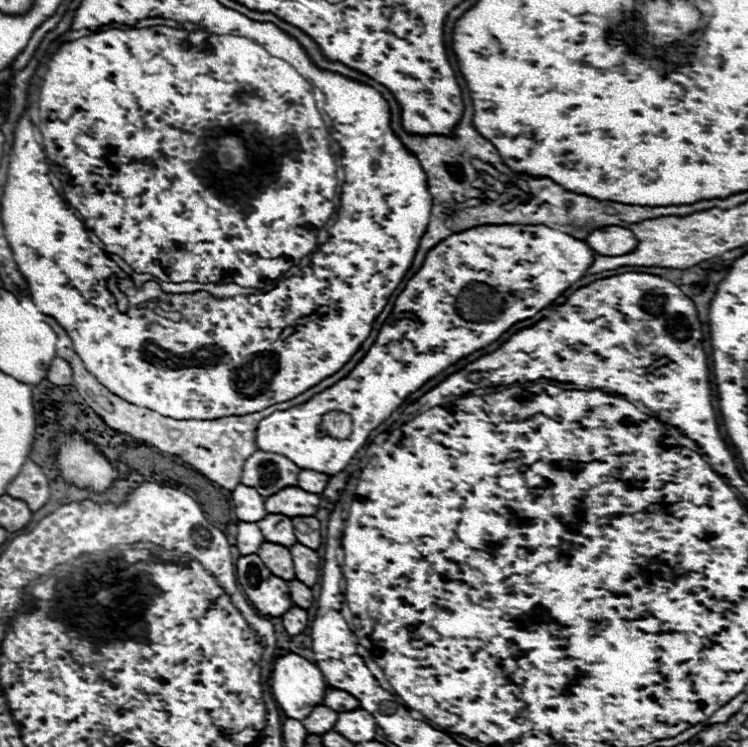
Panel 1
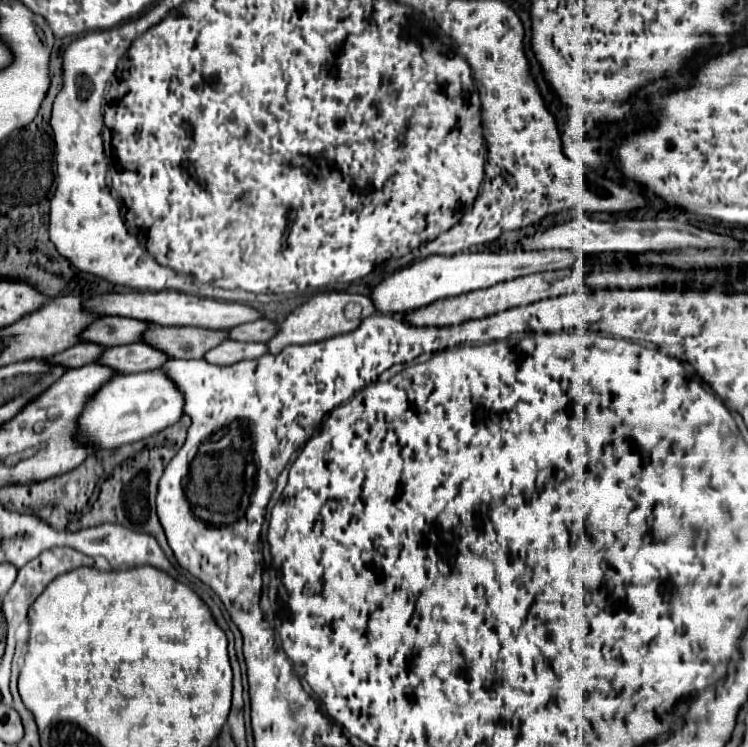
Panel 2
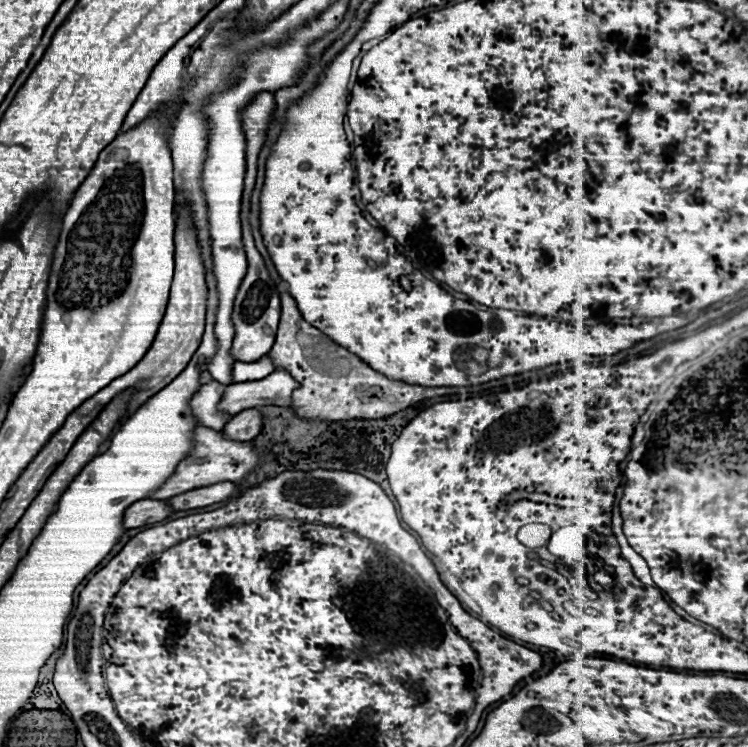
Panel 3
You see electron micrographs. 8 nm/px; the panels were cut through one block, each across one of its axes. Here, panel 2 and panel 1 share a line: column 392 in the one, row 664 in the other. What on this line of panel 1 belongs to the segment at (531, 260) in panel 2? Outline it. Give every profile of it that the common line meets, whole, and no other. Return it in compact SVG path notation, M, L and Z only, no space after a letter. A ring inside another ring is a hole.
M290 652L290 654L280 656L274 662L274 670L272 670L272 696L274 696L274 700L280 706L280 710L286 716L290 716L294 720L304 720L314 710L314 706L322 704L324 690L326 690L326 682L322 678L320 670L316 668L316 664L308 662L306 658Z

